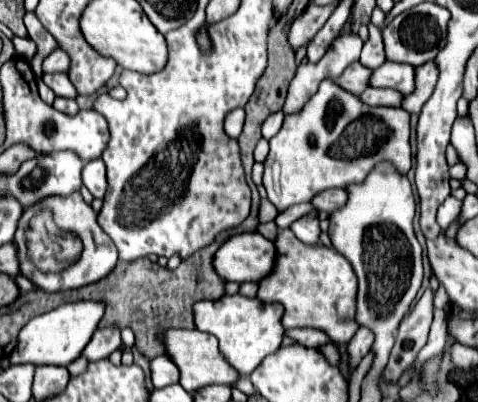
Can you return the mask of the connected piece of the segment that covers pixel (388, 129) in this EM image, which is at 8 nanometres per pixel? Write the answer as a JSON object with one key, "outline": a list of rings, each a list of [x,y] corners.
{"outline":[[[327,77],[301,113],[287,115],[279,133],[269,139],[271,151],[263,175],[267,197],[279,211],[285,211],[291,205],[311,201],[325,189],[365,181],[379,163],[391,163],[401,175],[407,175],[413,165],[409,137],[411,117],[405,109],[369,107]]]}

